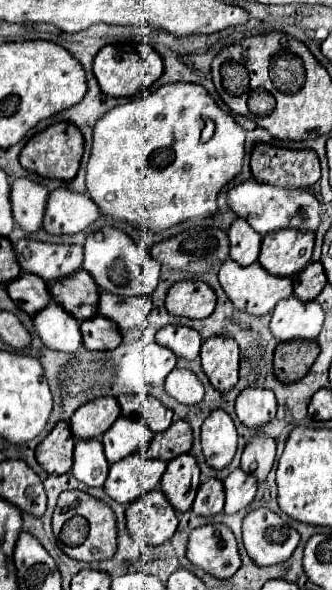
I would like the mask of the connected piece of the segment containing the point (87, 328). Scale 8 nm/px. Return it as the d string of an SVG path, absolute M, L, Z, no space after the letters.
M95 316L81 322L83 342L89 350L111 350L121 344L121 332L115 322L105 316Z

